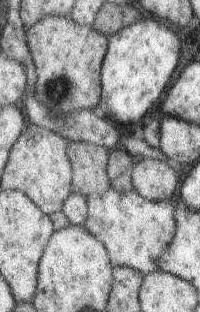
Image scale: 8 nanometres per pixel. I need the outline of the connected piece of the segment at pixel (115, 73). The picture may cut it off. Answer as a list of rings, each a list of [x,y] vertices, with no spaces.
[[[152,18],[124,28],[111,39],[103,68],[104,105],[100,112],[121,124],[140,124],[140,120],[163,101],[172,87],[174,74],[182,64],[184,42],[166,23]]]

